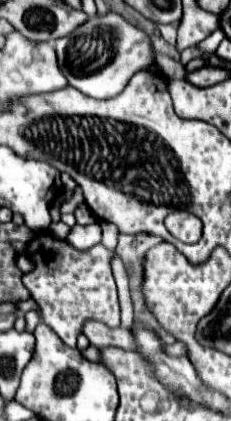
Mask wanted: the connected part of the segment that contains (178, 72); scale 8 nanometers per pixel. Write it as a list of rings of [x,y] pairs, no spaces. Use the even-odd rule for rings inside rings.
[[[155,52],[155,64],[157,64],[157,68],[159,68],[165,76],[169,76],[169,78],[179,78],[179,80],[181,80],[181,78],[187,76],[185,66],[183,66],[179,60],[173,60],[173,58],[165,56],[165,54]]]

